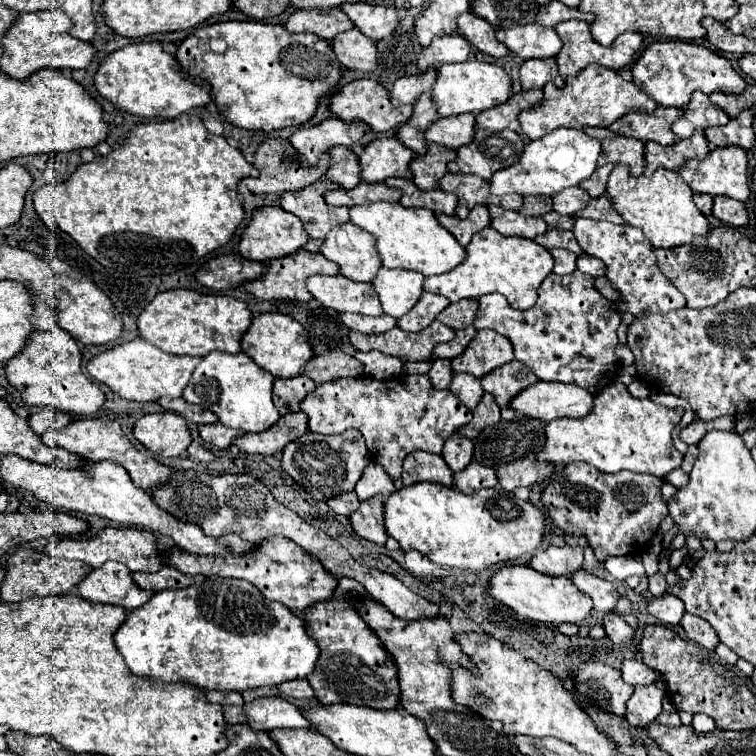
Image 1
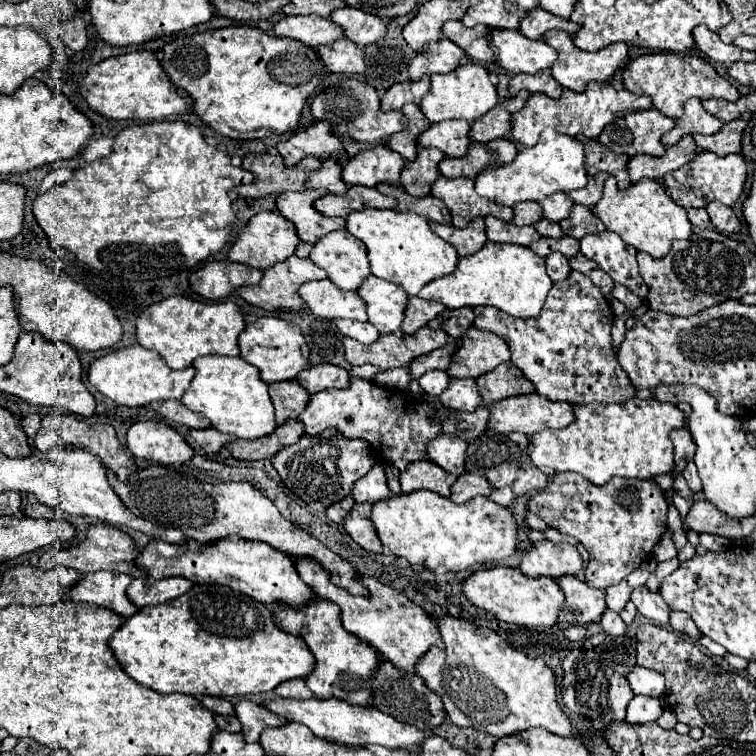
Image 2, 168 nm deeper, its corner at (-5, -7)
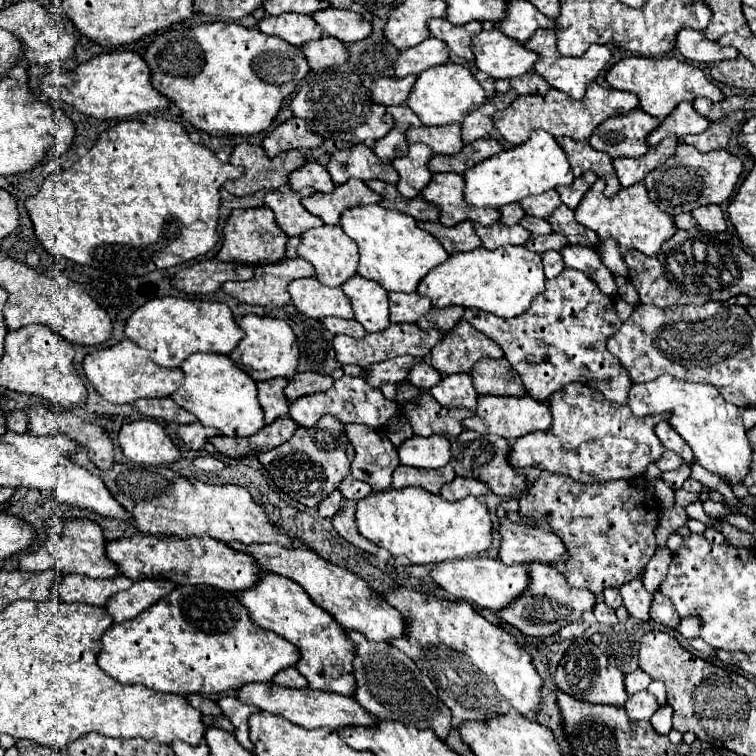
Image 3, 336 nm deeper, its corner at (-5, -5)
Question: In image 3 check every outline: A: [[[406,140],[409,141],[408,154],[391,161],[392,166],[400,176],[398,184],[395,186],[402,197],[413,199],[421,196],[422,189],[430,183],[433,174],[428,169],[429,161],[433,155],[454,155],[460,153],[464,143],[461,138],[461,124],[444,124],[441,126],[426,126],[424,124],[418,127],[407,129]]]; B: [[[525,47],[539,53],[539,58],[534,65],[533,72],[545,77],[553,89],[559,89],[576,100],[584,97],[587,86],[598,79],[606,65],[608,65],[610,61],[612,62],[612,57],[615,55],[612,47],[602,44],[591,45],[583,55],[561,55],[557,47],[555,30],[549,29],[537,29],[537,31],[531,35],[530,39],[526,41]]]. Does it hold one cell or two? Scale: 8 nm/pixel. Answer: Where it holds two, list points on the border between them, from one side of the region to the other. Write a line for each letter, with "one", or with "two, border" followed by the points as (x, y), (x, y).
A: two, border (409, 144), (411, 142), (423, 142), (434, 154)
B: one

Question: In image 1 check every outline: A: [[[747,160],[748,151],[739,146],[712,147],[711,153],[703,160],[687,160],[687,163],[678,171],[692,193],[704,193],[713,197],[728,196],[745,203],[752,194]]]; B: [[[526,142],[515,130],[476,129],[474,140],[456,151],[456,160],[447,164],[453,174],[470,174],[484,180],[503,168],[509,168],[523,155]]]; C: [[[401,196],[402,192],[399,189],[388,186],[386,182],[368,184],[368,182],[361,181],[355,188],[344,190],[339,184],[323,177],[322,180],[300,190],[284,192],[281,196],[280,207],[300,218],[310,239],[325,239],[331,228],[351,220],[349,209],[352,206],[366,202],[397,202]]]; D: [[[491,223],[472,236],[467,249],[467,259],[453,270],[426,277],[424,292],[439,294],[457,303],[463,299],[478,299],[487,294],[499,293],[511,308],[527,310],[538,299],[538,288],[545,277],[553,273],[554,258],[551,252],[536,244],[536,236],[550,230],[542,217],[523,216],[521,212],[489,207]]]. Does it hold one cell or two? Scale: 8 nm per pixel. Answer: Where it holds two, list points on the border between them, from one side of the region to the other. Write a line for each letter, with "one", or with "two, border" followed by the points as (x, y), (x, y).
A: one
B: one
C: two, border (341, 188), (328, 190), (322, 197), (331, 205), (346, 205), (349, 208)
D: two, border (489, 225), (504, 235), (518, 235), (533, 239)

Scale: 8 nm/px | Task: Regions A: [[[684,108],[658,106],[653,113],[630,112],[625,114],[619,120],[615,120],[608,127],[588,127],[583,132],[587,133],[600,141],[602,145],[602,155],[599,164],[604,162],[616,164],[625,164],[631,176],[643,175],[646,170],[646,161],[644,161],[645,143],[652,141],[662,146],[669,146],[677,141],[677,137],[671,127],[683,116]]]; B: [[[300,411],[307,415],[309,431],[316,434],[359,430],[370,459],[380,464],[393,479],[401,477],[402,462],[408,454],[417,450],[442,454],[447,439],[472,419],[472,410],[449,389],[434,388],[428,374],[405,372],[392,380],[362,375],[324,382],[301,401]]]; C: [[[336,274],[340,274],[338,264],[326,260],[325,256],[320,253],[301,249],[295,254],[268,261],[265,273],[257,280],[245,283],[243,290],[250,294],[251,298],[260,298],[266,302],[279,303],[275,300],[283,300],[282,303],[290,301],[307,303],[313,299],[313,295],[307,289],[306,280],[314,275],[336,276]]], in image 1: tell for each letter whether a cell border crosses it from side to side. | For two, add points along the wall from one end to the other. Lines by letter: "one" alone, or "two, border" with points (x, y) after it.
A: two, border (608, 127), (621, 135), (640, 139), (644, 143)
B: one
C: one

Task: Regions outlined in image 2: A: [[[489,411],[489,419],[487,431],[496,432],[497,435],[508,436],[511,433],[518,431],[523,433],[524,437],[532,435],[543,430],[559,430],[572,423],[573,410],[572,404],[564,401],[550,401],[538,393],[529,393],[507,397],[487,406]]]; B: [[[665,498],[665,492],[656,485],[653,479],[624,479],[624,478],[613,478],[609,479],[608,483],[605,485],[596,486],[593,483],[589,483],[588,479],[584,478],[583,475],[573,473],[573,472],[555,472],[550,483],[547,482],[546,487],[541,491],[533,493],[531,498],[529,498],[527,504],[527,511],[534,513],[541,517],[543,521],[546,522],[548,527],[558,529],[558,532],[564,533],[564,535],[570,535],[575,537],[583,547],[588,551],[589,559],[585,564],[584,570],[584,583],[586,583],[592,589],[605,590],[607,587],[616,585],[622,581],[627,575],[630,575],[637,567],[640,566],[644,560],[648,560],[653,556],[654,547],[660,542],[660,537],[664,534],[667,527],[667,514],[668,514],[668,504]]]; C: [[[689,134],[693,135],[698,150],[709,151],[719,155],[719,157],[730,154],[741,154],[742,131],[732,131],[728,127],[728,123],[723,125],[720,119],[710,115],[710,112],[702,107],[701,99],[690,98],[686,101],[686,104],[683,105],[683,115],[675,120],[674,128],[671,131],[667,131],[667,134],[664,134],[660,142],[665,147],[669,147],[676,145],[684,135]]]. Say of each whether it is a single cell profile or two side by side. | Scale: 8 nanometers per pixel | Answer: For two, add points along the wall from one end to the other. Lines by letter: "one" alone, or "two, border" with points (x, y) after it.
A: one
B: one
C: two, border (722, 124), (715, 132), (708, 134), (696, 133), (693, 136)

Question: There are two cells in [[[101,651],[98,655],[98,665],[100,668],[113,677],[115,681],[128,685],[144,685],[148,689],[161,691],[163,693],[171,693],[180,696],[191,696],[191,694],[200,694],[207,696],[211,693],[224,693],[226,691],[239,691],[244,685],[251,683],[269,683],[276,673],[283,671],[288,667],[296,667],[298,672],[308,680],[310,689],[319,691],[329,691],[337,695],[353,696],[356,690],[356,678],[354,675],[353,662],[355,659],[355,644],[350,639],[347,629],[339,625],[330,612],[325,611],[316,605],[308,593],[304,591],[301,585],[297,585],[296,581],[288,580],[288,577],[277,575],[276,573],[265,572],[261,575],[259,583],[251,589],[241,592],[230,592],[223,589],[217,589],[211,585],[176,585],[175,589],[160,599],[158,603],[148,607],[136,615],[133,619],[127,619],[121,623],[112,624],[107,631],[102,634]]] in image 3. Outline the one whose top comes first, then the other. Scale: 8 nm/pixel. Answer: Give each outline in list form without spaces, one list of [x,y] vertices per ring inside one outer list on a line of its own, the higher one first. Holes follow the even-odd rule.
[[[265,572],[255,587],[236,594],[240,603],[247,607],[255,625],[273,631],[298,648],[301,656],[295,667],[308,680],[310,689],[354,695],[357,684],[353,669],[355,644],[347,629],[339,625],[330,612],[316,605],[301,585],[288,580],[288,577]]]
[[[176,585],[175,589],[166,595],[166,597],[160,599],[158,603],[148,607],[136,615],[133,619],[127,619],[121,623],[112,624],[107,631],[102,634],[101,639],[101,651],[98,655],[98,665],[100,668],[108,673],[110,677],[113,677],[115,681],[128,685],[144,685],[148,689],[154,691],[161,691],[163,693],[171,693],[180,696],[191,696],[191,694],[200,694],[200,696],[207,696],[211,693],[224,693],[226,691],[239,691],[244,685],[251,683],[269,683],[276,673],[283,671],[288,667],[295,667],[296,662],[300,661],[300,651],[294,644],[284,639],[284,637],[273,633],[273,631],[267,631],[267,629],[261,629],[260,626],[255,625],[252,621],[247,607],[244,607],[240,603],[239,598],[235,592],[226,591],[223,589],[217,589],[211,585]]]

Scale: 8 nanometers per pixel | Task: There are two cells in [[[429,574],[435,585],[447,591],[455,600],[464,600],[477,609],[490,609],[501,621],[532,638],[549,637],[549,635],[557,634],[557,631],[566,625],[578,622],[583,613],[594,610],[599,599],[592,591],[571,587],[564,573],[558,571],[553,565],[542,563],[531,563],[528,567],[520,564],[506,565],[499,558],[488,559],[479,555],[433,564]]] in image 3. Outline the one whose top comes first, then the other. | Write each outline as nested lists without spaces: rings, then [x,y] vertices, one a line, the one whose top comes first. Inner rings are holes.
[[[469,556],[469,558],[433,564],[430,578],[435,585],[448,592],[455,600],[464,600],[477,609],[500,612],[507,609],[531,588],[531,574],[525,565],[506,565],[499,558]]]
[[[531,563],[529,566],[531,574],[531,588],[524,593],[513,606],[495,612],[495,615],[503,622],[518,629],[525,636],[549,637],[557,634],[557,631],[581,620],[583,613],[593,611],[599,599],[592,591],[571,587],[564,573],[558,571],[553,565],[542,563]]]

